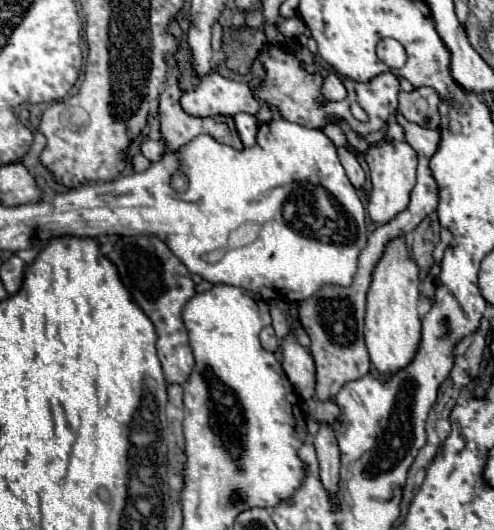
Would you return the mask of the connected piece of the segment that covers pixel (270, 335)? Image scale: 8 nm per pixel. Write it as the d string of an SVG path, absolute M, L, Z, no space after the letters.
M266 326L266 328L260 332L260 342L262 342L262 346L264 346L268 352L274 352L274 350L278 348L278 338L276 338L272 326Z

